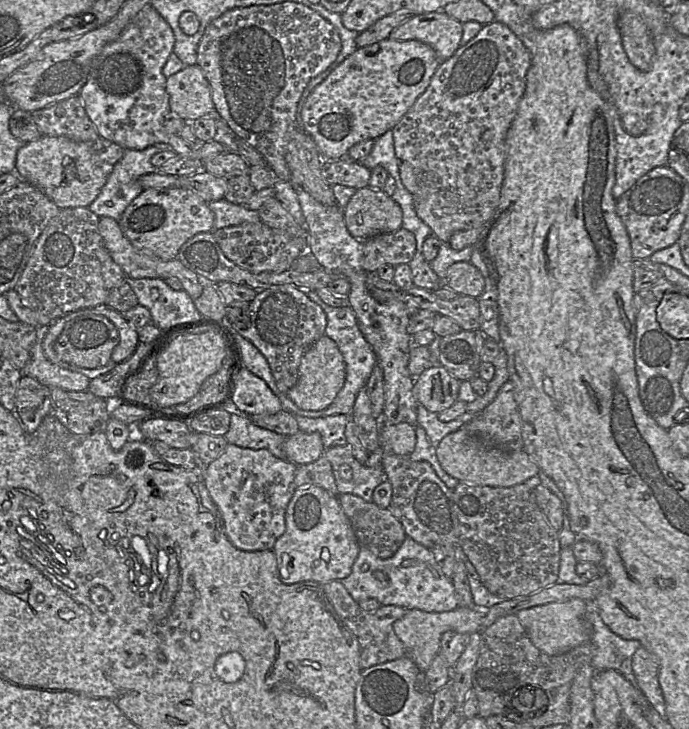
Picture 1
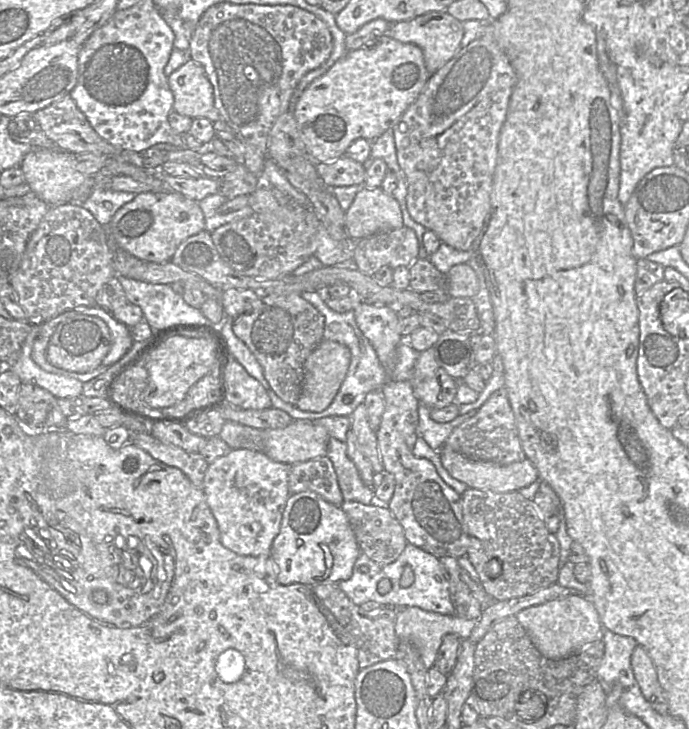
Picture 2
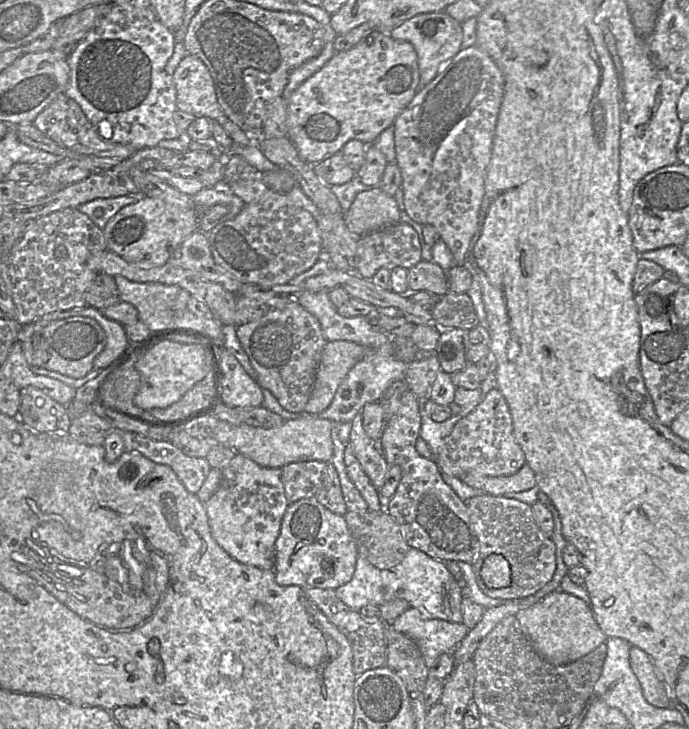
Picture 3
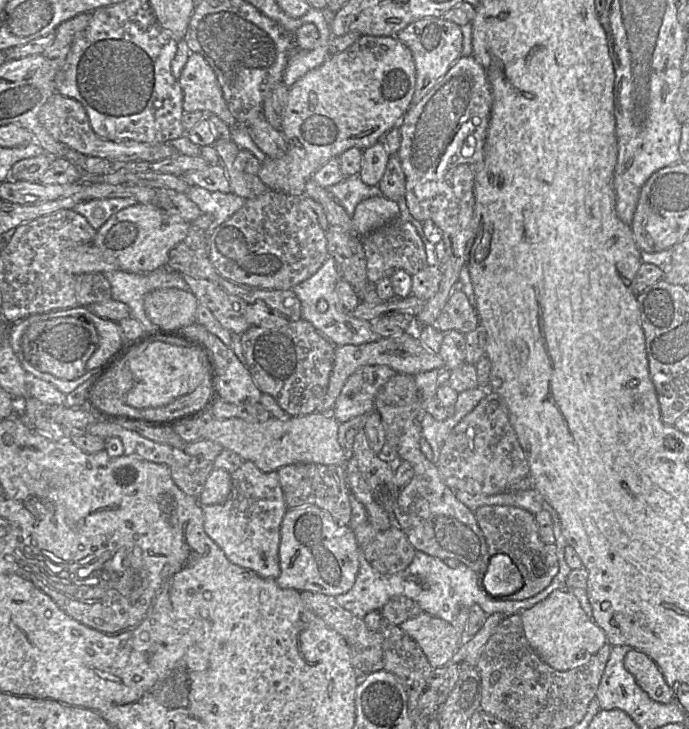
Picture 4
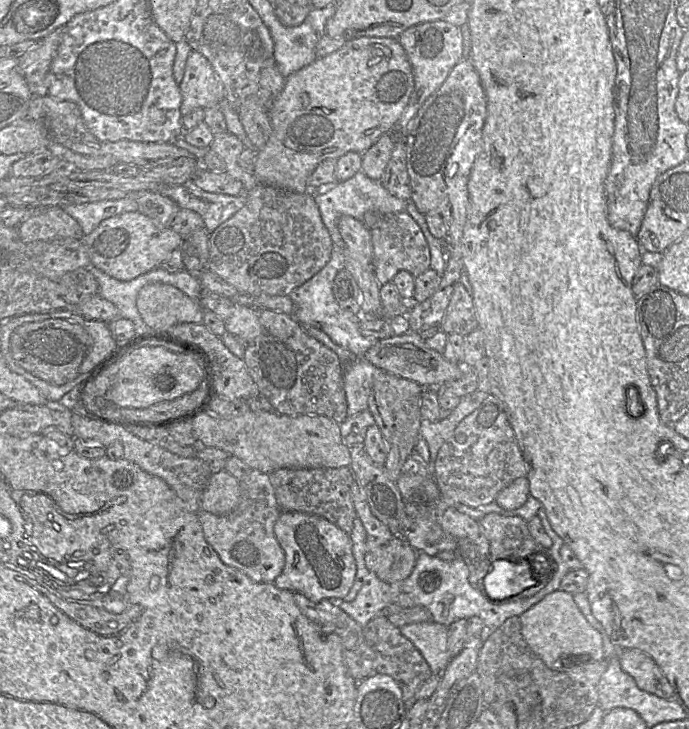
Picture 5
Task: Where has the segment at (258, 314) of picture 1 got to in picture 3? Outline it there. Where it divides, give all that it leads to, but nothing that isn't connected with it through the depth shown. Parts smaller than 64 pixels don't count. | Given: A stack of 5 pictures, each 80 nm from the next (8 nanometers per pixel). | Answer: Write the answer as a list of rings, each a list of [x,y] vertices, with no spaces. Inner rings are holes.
[[[294,302],[283,309],[271,308],[261,319],[237,326],[236,334],[257,373],[258,385],[269,390],[282,408],[288,412],[304,412],[314,387],[322,351],[328,342],[323,335],[318,319],[304,309],[299,302]]]

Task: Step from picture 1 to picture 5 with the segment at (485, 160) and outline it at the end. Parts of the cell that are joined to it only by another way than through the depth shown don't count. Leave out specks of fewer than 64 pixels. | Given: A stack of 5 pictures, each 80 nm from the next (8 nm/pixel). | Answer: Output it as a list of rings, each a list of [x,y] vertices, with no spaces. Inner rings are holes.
[[[468,58],[450,71],[444,83],[423,103],[404,131],[406,167],[410,178],[410,201],[425,215],[437,212],[447,227],[447,265],[436,291],[408,312],[410,331],[424,340],[442,329],[454,284],[460,280],[464,263],[462,238],[469,207],[468,180],[483,149],[483,127],[487,101],[480,77]]]

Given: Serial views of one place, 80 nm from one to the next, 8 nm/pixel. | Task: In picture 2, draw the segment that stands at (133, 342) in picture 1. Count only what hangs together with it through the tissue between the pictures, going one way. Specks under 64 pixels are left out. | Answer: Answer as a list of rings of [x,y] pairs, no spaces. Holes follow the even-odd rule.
[[[99,306],[75,308],[71,311],[65,311],[55,317],[64,316],[66,319],[77,313],[100,318],[107,324],[110,330],[112,336],[112,347],[102,360],[101,365],[105,367],[113,365],[119,361],[132,347],[133,339],[130,328],[115,319],[111,312],[106,311]]]

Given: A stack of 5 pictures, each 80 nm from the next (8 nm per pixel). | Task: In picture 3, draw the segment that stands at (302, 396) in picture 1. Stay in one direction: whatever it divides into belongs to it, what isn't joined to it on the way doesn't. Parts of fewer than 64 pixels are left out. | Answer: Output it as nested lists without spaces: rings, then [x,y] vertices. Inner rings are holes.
[[[328,341],[322,351],[314,387],[304,411],[309,414],[325,411],[349,371],[367,356],[368,351],[371,350],[354,342]]]

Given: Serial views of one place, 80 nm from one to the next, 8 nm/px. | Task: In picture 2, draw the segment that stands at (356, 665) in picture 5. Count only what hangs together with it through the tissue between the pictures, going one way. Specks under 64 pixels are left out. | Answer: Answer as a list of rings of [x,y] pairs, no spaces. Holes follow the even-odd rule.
[[[337,583],[318,584],[312,588],[317,598],[352,636],[358,652],[360,670],[396,657],[400,642],[395,632],[398,608],[382,607],[380,611],[375,613],[362,612],[360,607],[351,601]]]

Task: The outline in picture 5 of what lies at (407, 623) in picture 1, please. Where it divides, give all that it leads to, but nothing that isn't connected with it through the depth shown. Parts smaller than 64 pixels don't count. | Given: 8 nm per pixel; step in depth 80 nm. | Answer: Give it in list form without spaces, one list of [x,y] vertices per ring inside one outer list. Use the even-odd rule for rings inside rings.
[[[432,620],[404,625],[400,630],[420,651],[432,674],[441,675],[451,660],[448,627]]]

